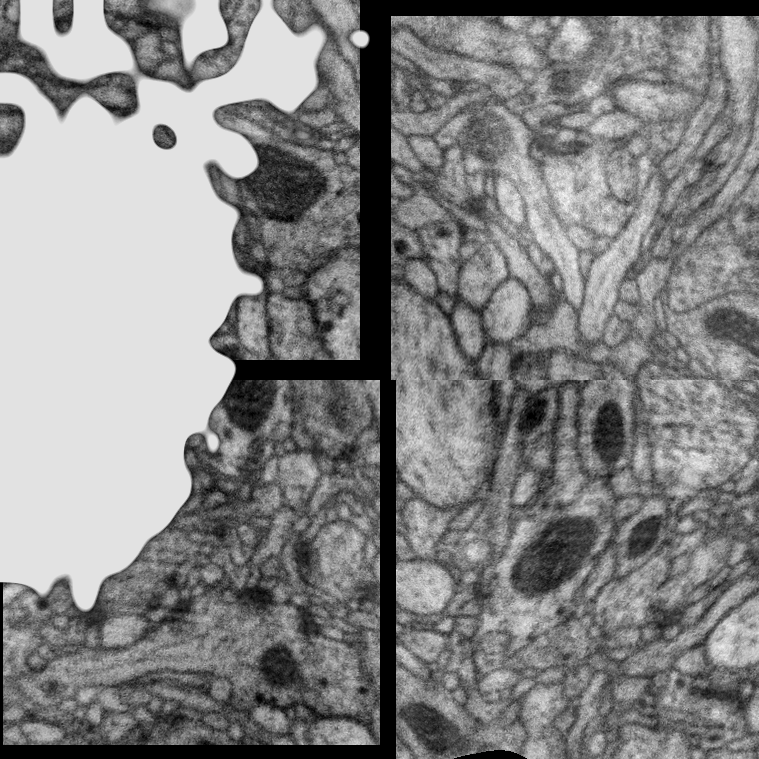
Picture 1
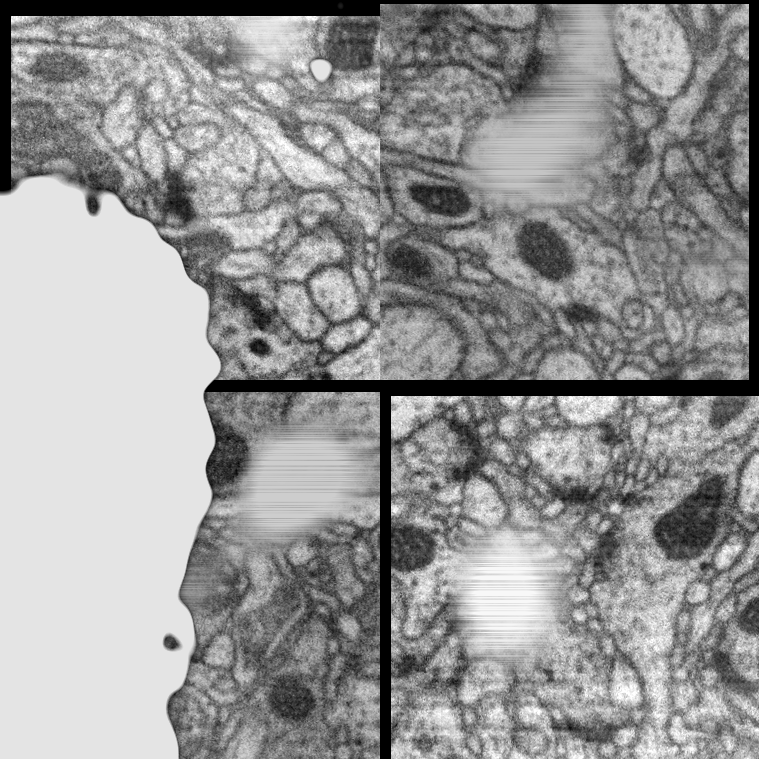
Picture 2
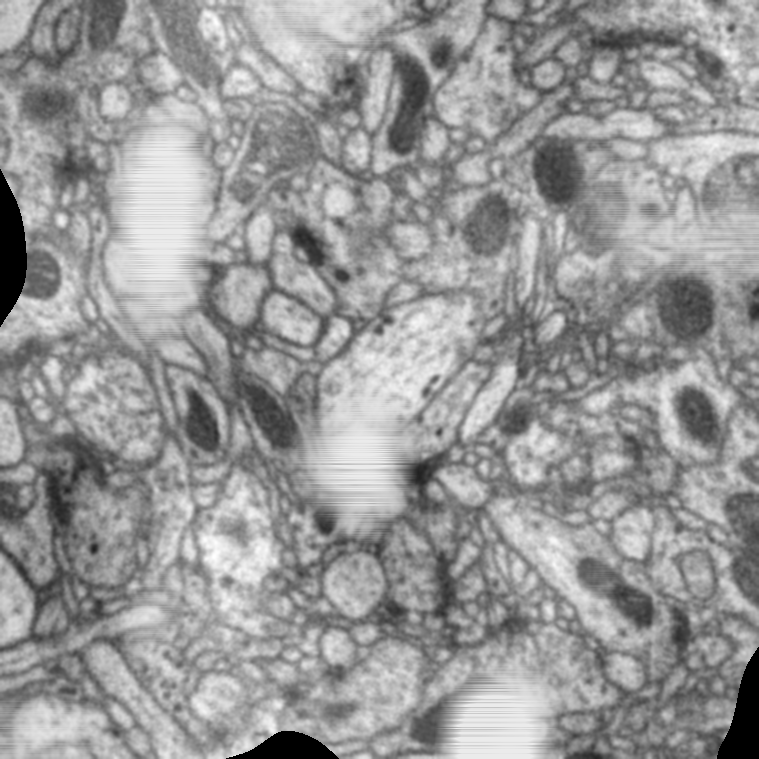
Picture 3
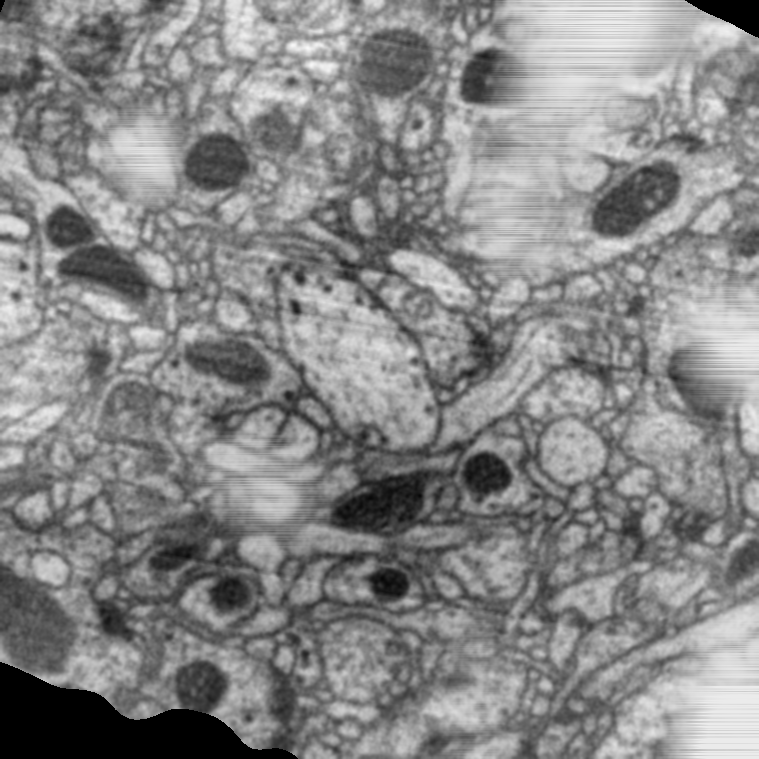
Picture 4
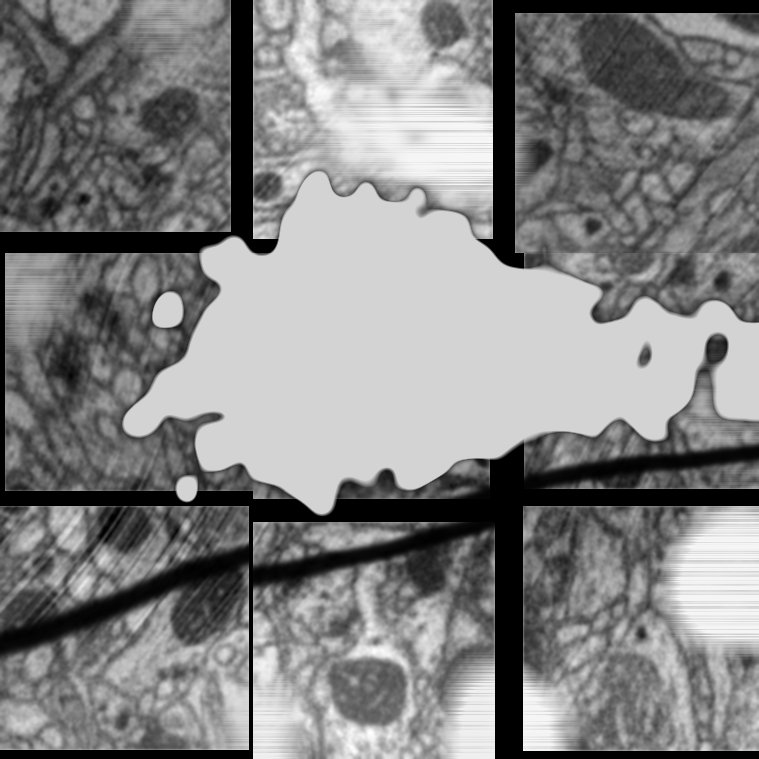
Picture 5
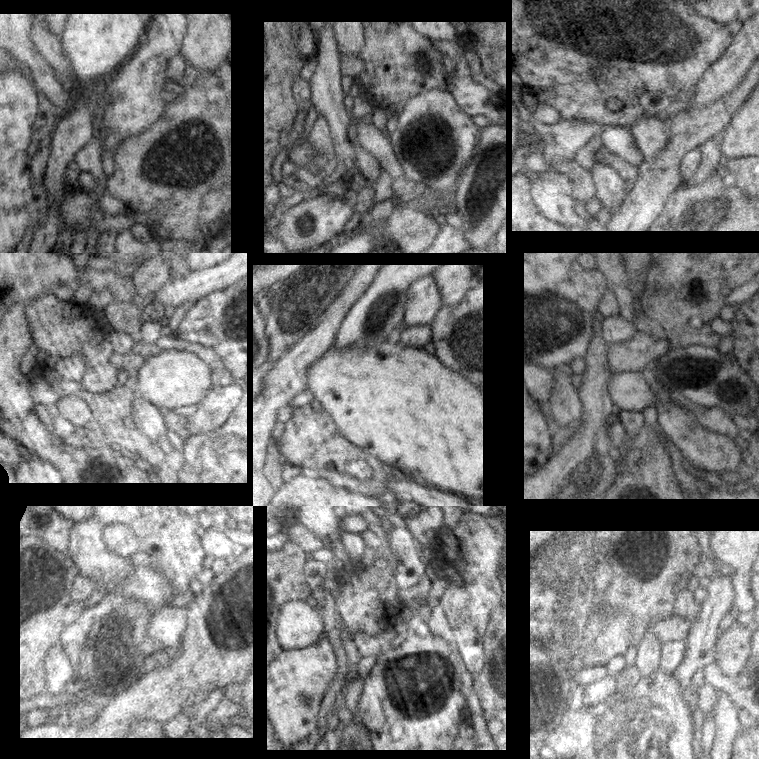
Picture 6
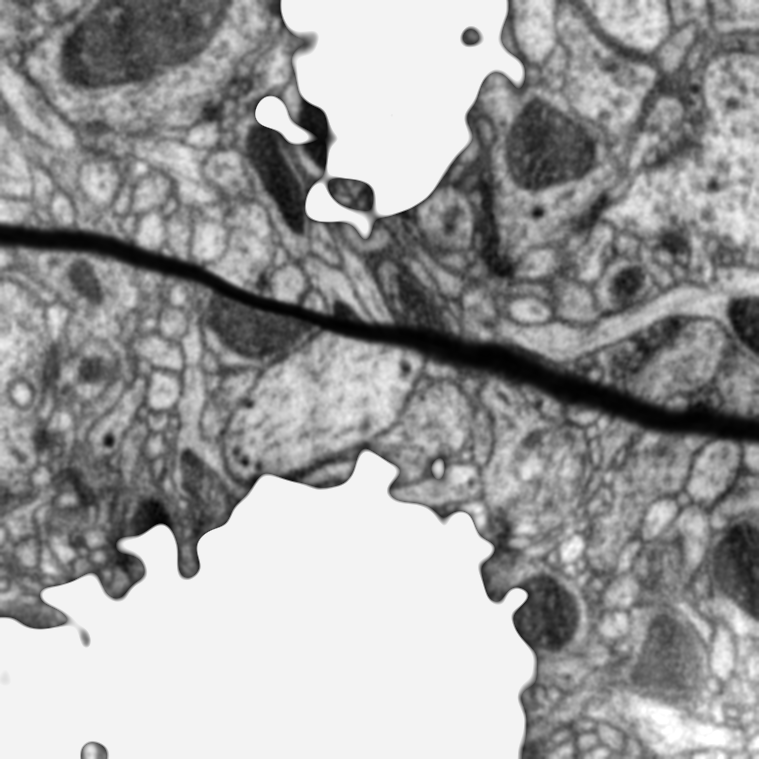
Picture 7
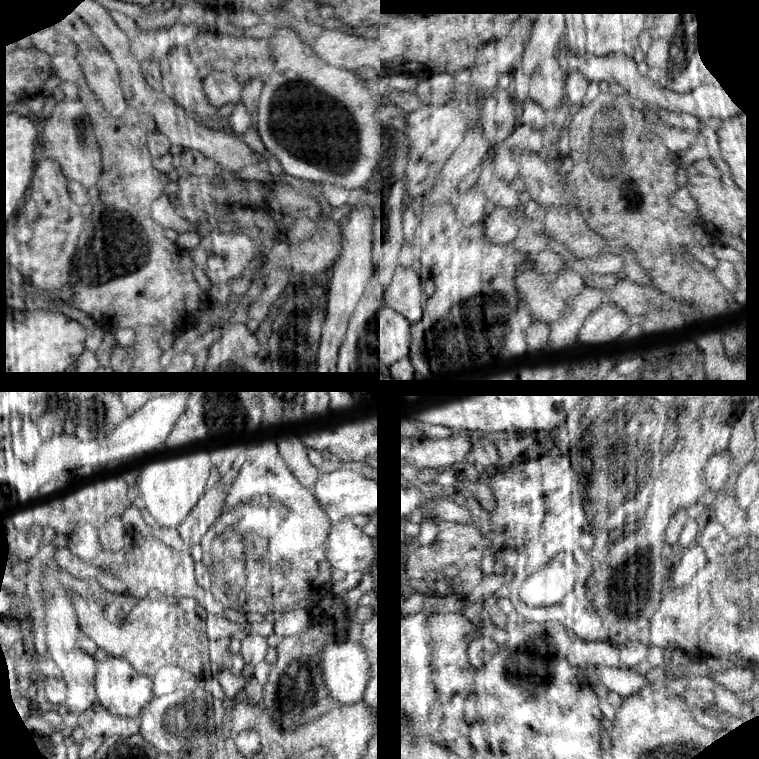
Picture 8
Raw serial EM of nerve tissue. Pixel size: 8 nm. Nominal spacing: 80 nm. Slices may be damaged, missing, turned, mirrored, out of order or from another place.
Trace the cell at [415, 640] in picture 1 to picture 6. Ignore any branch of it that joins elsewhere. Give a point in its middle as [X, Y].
[100, 379]

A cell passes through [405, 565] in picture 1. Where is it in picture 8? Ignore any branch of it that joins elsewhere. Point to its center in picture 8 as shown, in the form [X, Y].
[171, 484]

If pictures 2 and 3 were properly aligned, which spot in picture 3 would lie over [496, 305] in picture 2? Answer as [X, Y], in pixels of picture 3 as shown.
[298, 502]

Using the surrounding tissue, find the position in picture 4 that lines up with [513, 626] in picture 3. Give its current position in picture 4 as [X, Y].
[637, 311]

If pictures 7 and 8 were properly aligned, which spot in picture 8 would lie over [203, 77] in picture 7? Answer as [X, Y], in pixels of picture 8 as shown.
[413, 40]

